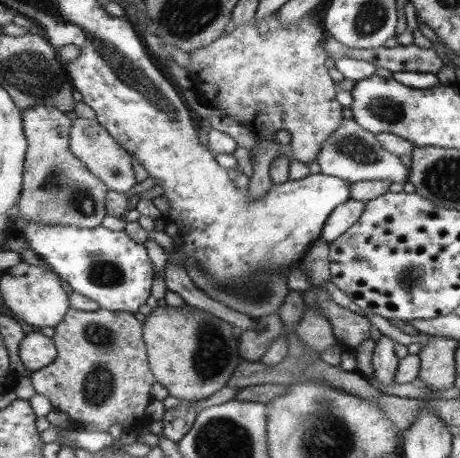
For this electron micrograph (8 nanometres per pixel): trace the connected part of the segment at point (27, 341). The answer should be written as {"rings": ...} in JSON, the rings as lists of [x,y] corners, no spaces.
{"rings":[[[26,329],[19,343],[18,357],[25,369],[34,372],[52,363],[57,357],[57,350],[52,339],[46,338],[39,332]]]}

